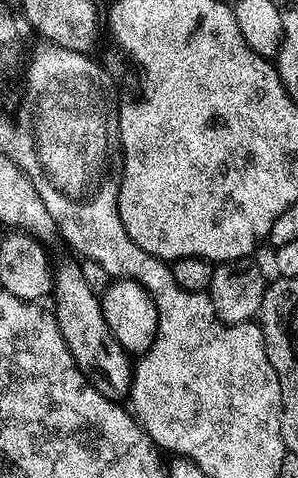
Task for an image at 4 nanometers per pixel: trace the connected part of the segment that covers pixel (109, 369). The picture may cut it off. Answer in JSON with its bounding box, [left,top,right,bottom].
[53,265,133,401]

